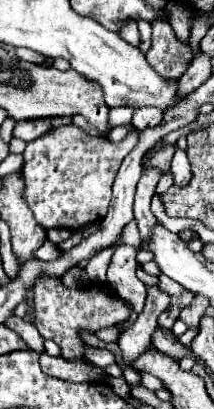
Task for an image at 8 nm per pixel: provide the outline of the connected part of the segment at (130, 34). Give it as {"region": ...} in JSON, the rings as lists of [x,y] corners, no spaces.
{"region":[[[125,21],[122,29],[119,32],[119,35],[121,35],[121,37],[123,37],[123,39],[125,39],[128,43],[131,43],[135,47],[138,47],[140,42],[140,36],[135,21]]]}

